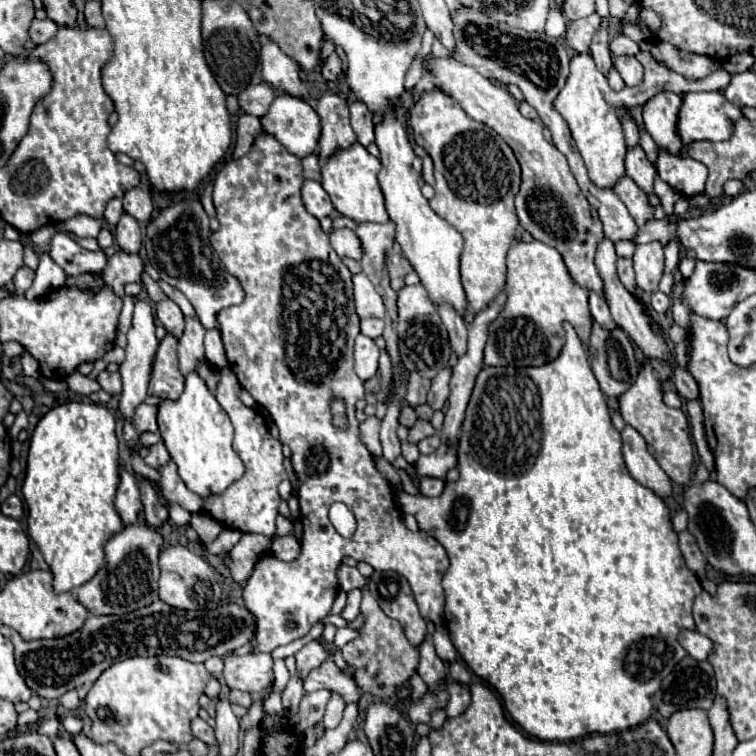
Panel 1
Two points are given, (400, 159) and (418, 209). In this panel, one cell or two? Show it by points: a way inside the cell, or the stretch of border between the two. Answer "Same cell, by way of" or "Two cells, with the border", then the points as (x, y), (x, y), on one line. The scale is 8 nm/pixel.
Same cell, by way of (405, 184)

